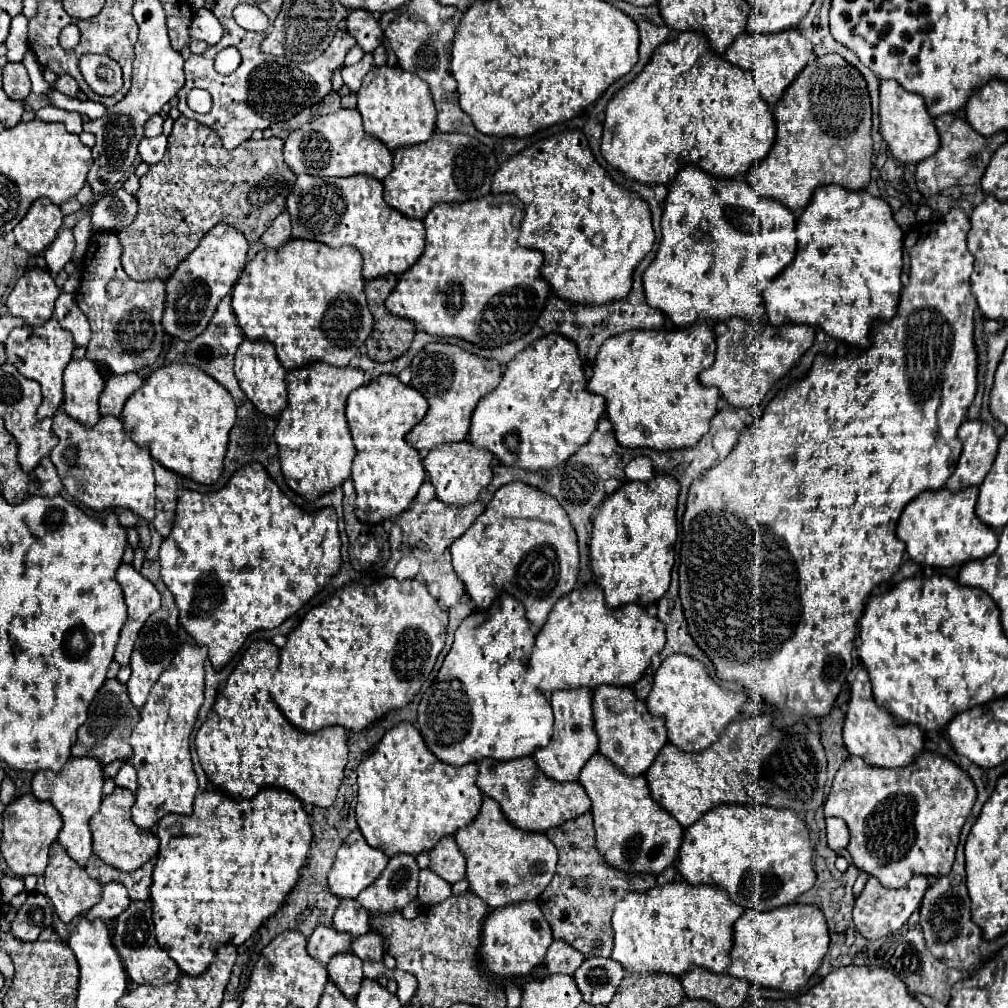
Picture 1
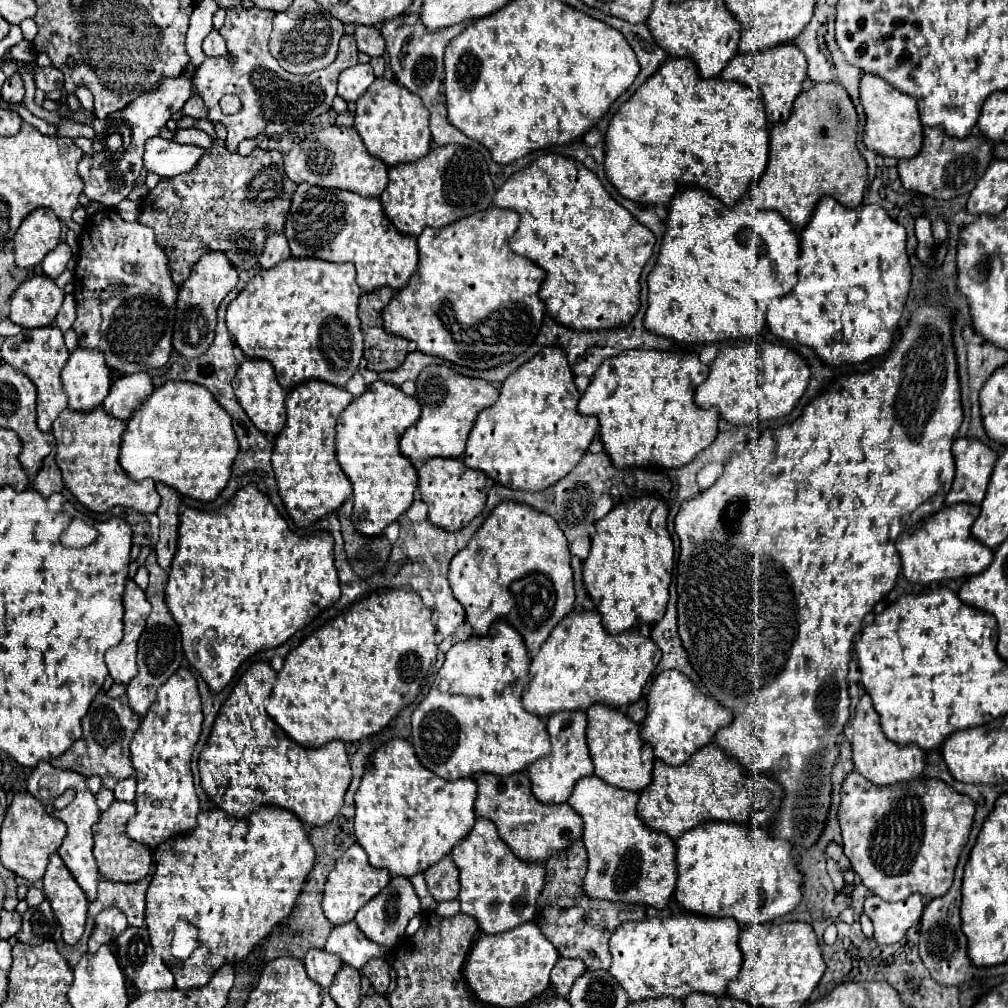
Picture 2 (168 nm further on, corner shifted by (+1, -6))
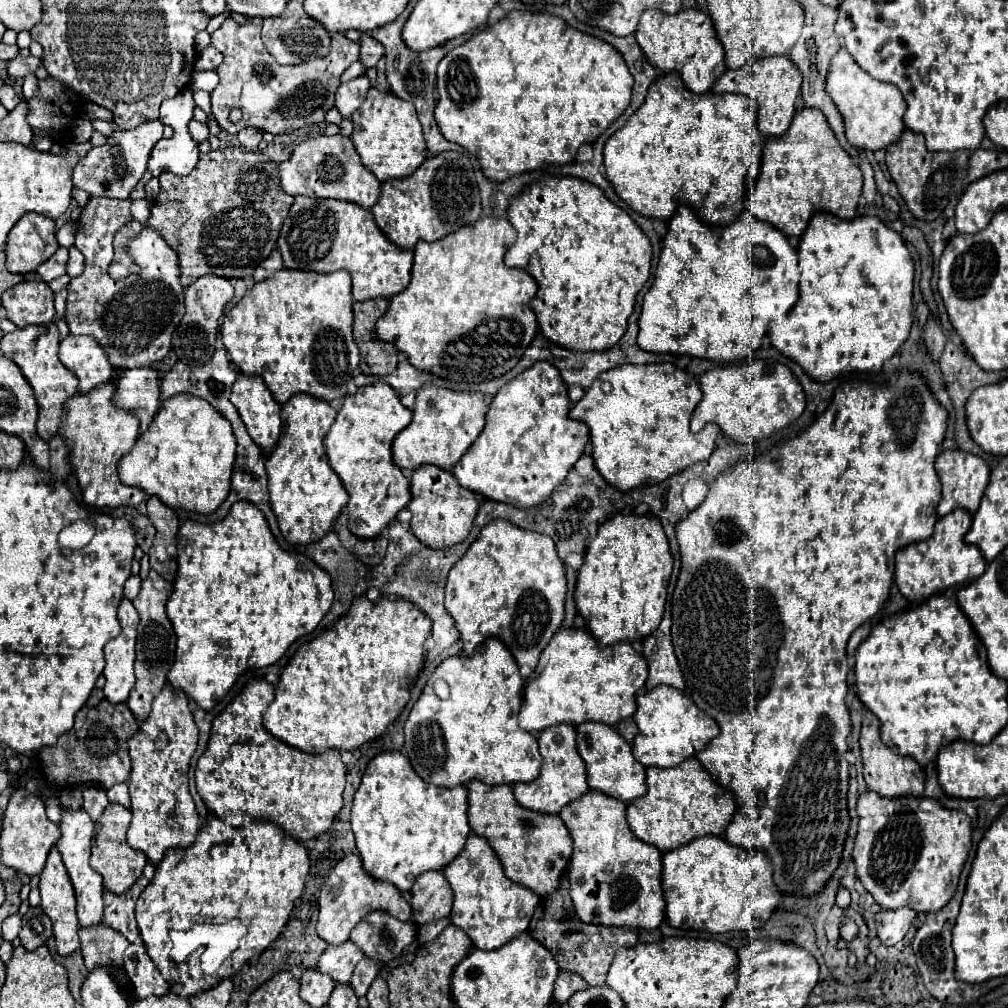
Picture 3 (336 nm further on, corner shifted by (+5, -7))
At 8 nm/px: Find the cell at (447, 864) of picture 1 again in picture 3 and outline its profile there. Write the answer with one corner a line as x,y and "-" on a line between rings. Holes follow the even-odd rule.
426,872
412,886
412,920
418,926
450,916
452,890
442,872

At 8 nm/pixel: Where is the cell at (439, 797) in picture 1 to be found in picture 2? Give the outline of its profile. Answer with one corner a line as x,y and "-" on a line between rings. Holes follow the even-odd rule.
394,737
374,753
372,767
366,767
362,775
362,785
356,791
356,821
354,831
358,843
368,853
368,859
374,867
386,867
392,875
412,877
416,873
426,871
430,865
440,861
444,855
452,851
452,847
462,841
474,827
476,799
476,783
474,779
458,779
444,781
436,777
436,773
428,771
416,757
416,751
410,741

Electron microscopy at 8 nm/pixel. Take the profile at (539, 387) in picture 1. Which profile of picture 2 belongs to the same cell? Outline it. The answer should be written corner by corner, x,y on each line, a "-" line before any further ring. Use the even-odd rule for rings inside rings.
550,345
544,347
528,363
524,363
522,367
508,375
508,379
500,387
498,401
482,409
480,415
476,417
476,423
466,443
464,453
466,465
488,473
488,477
512,489
540,491
548,485
554,485
576,467
576,463
586,453
588,445
598,433
598,419
592,415
578,413
578,399
580,393
574,385
574,375
570,371
564,351

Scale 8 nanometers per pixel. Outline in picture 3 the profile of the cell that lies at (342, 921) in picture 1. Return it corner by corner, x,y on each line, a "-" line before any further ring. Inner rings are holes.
346,942
344,946
328,946
320,956
318,970
328,974
336,984
350,984
352,972
362,958
364,954
360,954
352,942

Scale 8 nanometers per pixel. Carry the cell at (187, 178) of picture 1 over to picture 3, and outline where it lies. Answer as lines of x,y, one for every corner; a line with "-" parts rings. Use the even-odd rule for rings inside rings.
242,148
210,150
200,154
196,168
188,176
174,176
170,172
160,176
160,192
152,202
152,212
146,224
158,230
160,236
178,252
182,286
190,286
206,274
216,274
222,278
246,278
252,276
254,268
260,266
260,262
264,262
276,248
278,232
292,202
294,198
288,198
288,194
280,190
278,164
274,164
266,154
244,152

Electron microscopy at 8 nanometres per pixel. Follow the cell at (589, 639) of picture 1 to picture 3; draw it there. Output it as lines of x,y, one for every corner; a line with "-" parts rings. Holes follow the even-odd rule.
560,628
540,656
540,666
528,678
524,704
520,710
520,728
542,732
556,724
578,726
584,722
602,722
616,726
636,712
636,692
644,686
648,666
630,642
618,642
610,648
600,646
588,630

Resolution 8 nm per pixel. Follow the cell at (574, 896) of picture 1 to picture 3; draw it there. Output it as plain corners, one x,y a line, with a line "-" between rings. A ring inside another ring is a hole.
566,876
556,894
550,894
548,898
540,900
528,932
534,940
538,940
544,948
550,950
550,954
558,962
560,972
580,974
590,986
602,986
606,982
606,972
618,950
632,948
638,944
636,930
616,930
612,926
584,926
584,922
580,922
576,918
576,912
572,910

